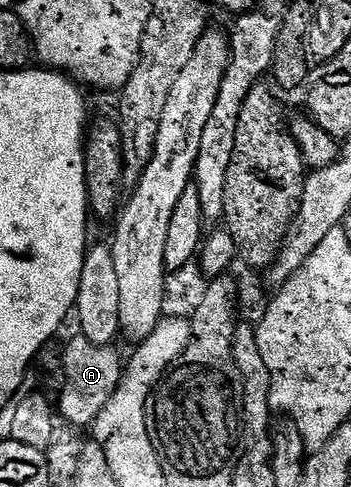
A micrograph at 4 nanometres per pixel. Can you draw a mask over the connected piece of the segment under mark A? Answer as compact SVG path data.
M75 336L70 343L65 343L62 356L64 377L60 383L60 390L62 390L60 414L74 426L93 427L100 412L104 412L104 404L112 400L116 388L122 382L124 358L121 358L114 349L113 345L97 346L81 336Z

